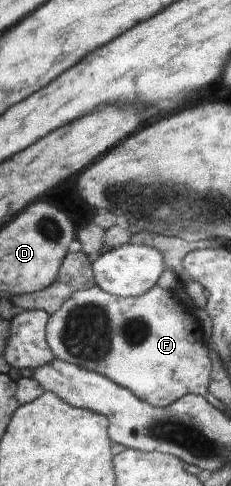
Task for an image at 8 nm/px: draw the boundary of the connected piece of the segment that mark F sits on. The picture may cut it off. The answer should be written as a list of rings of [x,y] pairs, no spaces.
[[[96,284],[92,288],[77,290],[50,315],[47,331],[55,359],[97,371],[152,406],[165,407],[185,394],[203,396],[209,392],[211,360],[204,344],[202,325],[179,295],[159,285],[134,298],[108,294]]]

